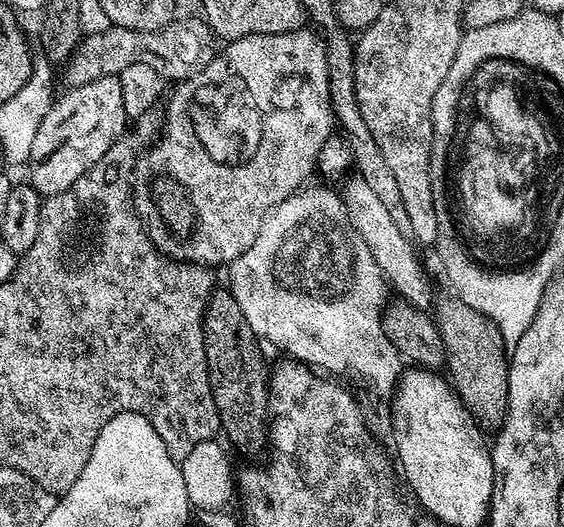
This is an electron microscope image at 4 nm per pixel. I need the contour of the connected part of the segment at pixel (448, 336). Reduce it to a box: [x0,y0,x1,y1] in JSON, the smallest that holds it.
[437,297,509,424]

